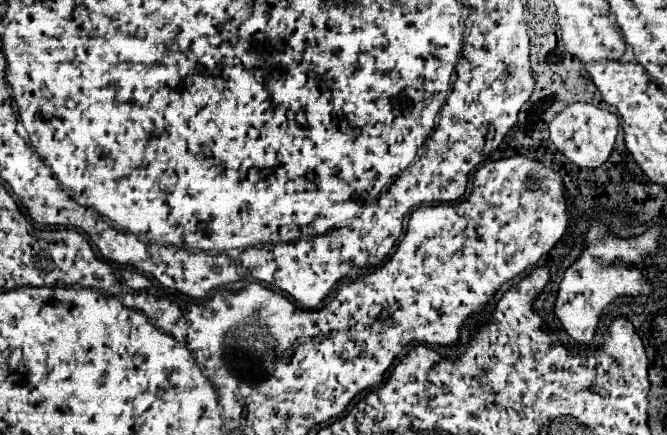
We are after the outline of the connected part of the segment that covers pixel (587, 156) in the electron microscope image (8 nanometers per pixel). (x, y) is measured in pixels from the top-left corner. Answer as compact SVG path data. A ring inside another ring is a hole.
M574 103L566 107L560 115L556 115L550 123L550 139L558 147L562 155L566 155L578 167L600 167L612 147L618 133L618 119L610 111L598 109L588 103Z

